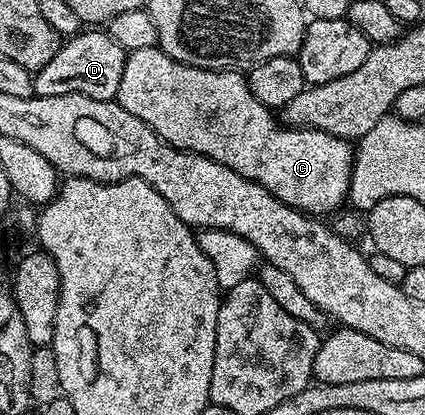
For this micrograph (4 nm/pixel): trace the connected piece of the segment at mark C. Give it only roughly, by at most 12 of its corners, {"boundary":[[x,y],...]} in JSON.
{"boundary":[[130,52],[117,102],[308,216],[352,144],[279,127],[246,74]]}

